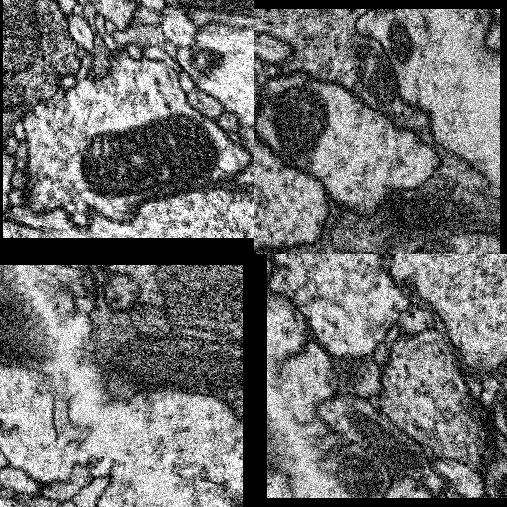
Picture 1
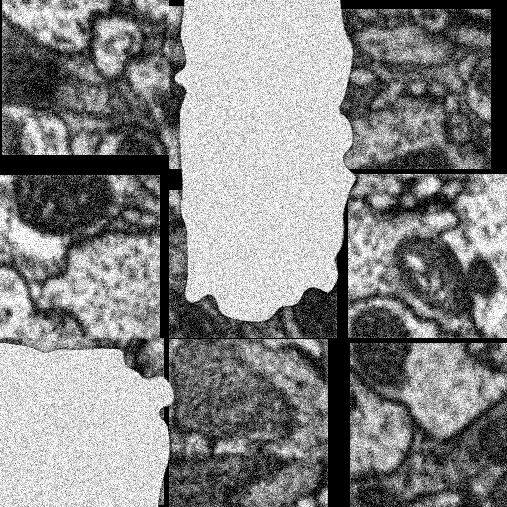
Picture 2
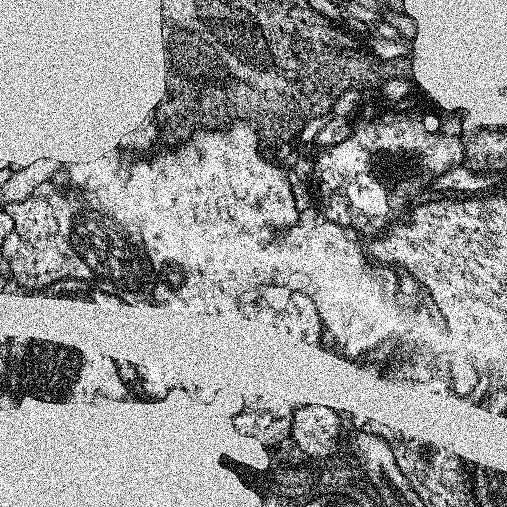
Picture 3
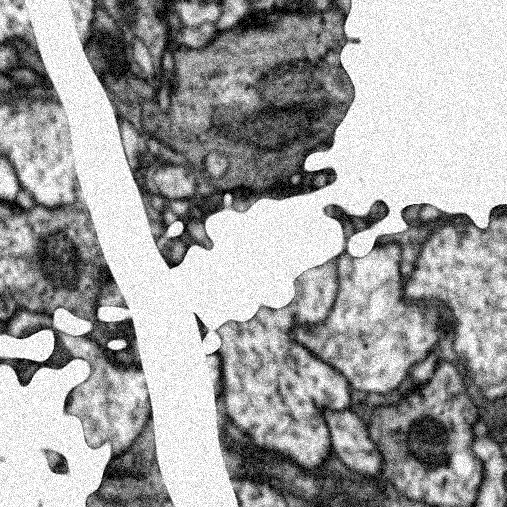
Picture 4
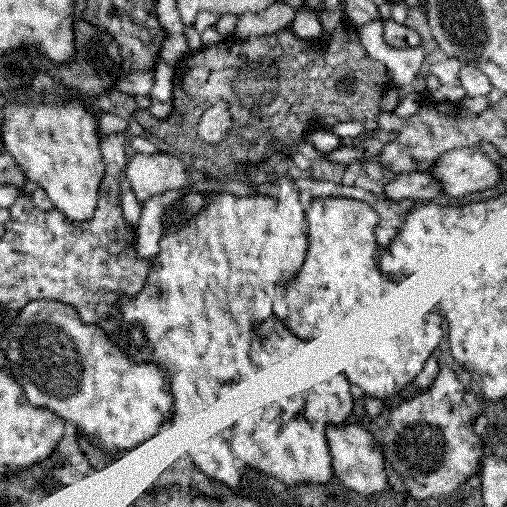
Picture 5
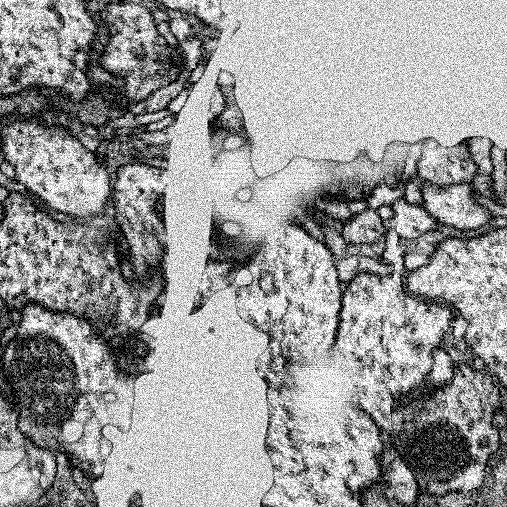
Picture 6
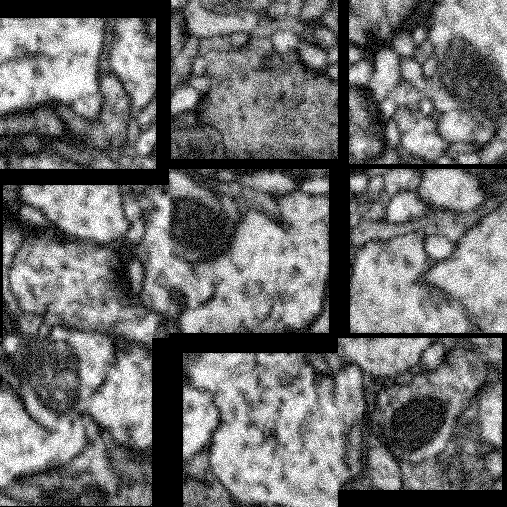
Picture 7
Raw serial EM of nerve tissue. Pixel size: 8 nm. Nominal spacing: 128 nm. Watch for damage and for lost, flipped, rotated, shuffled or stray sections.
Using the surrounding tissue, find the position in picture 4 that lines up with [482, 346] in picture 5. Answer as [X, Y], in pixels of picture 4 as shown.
[491, 345]

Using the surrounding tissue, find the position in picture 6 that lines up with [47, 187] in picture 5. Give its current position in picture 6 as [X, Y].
[32, 183]

